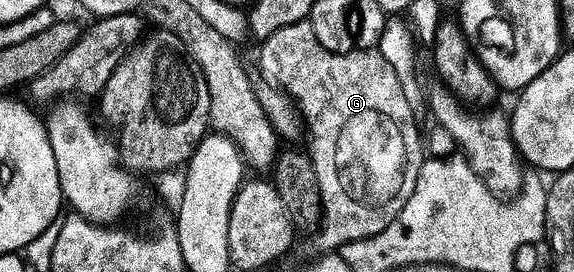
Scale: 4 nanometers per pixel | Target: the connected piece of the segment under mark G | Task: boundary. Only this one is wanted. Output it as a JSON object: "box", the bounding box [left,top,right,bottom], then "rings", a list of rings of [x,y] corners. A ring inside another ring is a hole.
{"box":[260,23,426,254],"rings":[[[307,23],[278,30],[269,40],[263,41],[261,48],[264,48],[260,52],[261,70],[294,101],[306,129],[306,140],[308,136],[306,151],[318,174],[324,207],[315,233],[318,253],[336,254],[347,244],[375,240],[388,229],[390,222],[398,218],[398,214],[402,214],[406,202],[410,202],[410,194],[414,194],[414,186],[418,186],[418,174],[426,159],[420,128],[416,125],[417,109],[406,98],[394,66],[386,62],[379,50],[353,50],[337,56],[321,46]]]}

